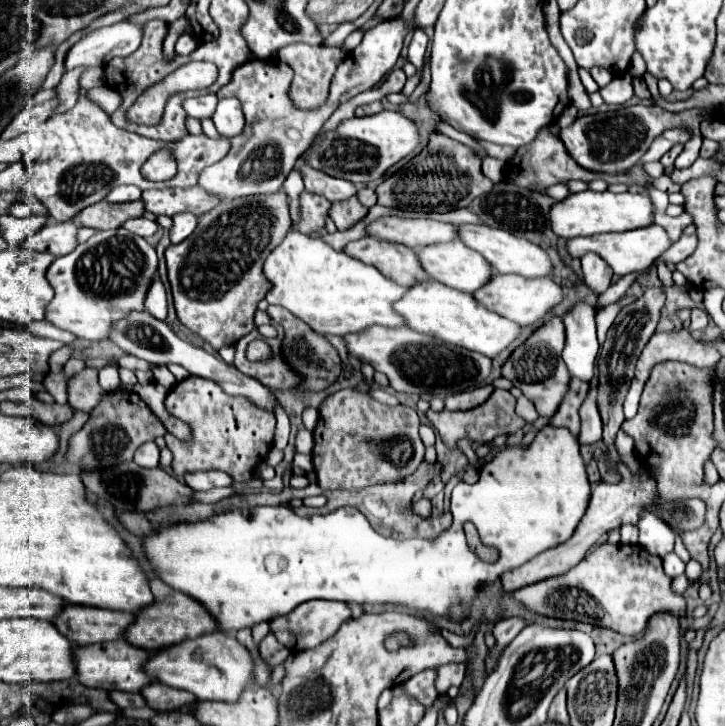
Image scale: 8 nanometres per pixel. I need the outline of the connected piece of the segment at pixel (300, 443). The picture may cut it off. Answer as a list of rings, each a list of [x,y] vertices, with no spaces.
[[[306,429],[298,431],[296,441],[294,441],[296,451],[298,451],[298,453],[310,453],[310,451],[312,451],[312,445],[314,445],[314,443],[312,443],[312,433],[306,431]]]

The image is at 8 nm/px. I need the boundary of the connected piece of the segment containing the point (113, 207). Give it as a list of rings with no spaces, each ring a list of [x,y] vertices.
[[[142,199],[138,201],[130,201],[130,203],[108,203],[108,201],[100,201],[94,203],[86,209],[82,209],[72,221],[78,227],[92,227],[96,231],[100,229],[114,229],[120,227],[122,221],[132,219],[132,217],[140,217],[144,215],[144,203]]]

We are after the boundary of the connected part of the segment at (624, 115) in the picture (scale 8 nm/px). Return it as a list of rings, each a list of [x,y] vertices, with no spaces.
[[[634,105],[618,111],[608,111],[608,113],[590,113],[590,115],[580,115],[570,127],[562,129],[560,139],[568,151],[568,155],[584,169],[588,171],[600,171],[600,173],[626,173],[634,165],[640,163],[642,155],[648,151],[650,143],[666,129],[678,127],[678,125],[688,125],[694,129],[694,135],[690,141],[686,142],[683,151],[675,160],[676,168],[689,167],[698,157],[700,152],[700,111],[690,109],[682,113],[670,113],[664,111],[656,105]]]

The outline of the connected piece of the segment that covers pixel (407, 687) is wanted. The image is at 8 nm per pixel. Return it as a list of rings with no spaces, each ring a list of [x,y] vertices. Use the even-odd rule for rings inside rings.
[[[427,669],[414,675],[412,679],[408,679],[402,689],[408,697],[416,699],[418,703],[424,705],[424,709],[432,707],[432,704],[439,696],[439,693],[435,689],[434,681],[436,679],[436,671],[434,669]]]

